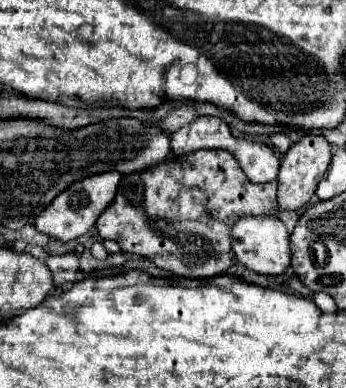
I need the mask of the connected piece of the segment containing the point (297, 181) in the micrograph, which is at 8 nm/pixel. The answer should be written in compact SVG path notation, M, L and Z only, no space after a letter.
M306 134L300 142L292 144L284 154L278 174L278 204L282 210L302 210L316 192L320 178L330 164L330 144L322 134Z

